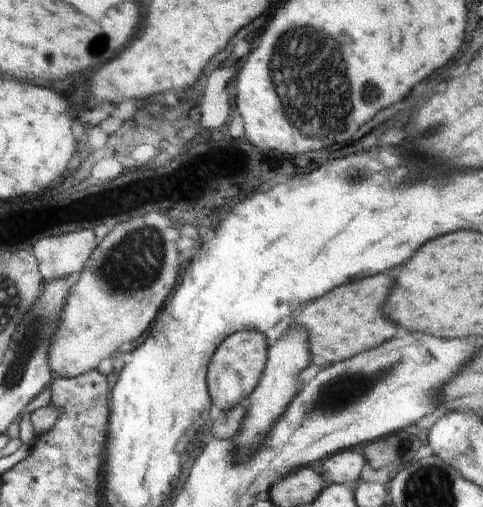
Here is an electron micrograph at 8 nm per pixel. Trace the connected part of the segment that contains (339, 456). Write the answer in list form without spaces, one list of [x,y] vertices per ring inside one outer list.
[[[343,450],[330,456],[320,468],[320,478],[329,484],[348,484],[358,482],[362,468],[366,466],[366,458],[360,452]]]

